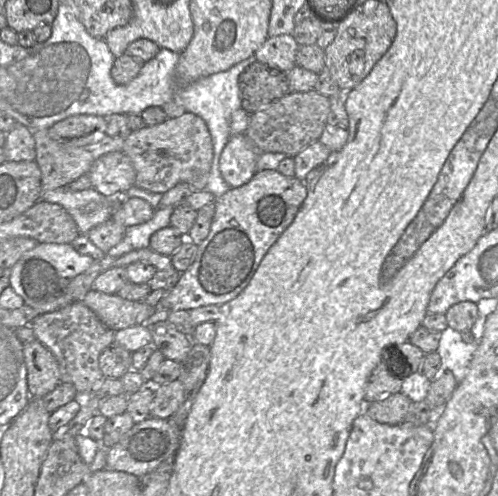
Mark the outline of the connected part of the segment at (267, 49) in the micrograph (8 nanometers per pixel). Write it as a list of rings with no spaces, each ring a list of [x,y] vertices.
[[[291,35],[268,37],[254,55],[259,62],[287,73],[296,66],[298,47]]]

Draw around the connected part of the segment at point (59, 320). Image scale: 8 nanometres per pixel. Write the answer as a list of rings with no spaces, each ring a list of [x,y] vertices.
[[[73,301],[53,312],[39,314],[29,327],[36,339],[56,358],[61,382],[72,383],[80,397],[88,397],[93,386],[103,381],[105,375],[99,368],[99,356],[115,341],[115,334],[82,302]]]

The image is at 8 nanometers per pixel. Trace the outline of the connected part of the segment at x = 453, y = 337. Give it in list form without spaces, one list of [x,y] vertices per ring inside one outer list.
[[[449,326],[441,332],[436,352],[441,358],[442,370],[450,370],[457,384],[466,375],[478,343],[479,341],[475,341],[475,343],[464,342],[461,333]]]

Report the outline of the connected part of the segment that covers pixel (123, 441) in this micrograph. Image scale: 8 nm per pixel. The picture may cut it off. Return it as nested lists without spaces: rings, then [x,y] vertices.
[[[149,417],[135,423],[121,439],[112,447],[106,448],[106,468],[109,470],[126,472],[138,478],[154,471],[161,464],[173,464],[181,442],[181,428],[171,424],[168,419]]]

